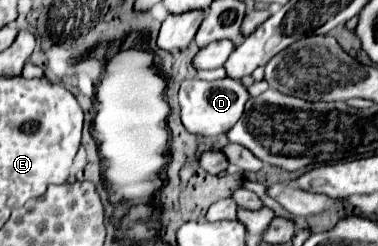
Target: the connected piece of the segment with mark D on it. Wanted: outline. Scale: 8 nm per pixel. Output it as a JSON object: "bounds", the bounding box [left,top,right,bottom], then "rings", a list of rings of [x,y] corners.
{"bounds":[180,78,250,136],"rings":[[[222,78],[214,82],[204,80],[184,80],[180,86],[180,108],[182,108],[182,124],[188,132],[198,136],[218,136],[228,132],[244,114],[244,104],[248,102],[250,92],[248,88],[236,78]]]}

